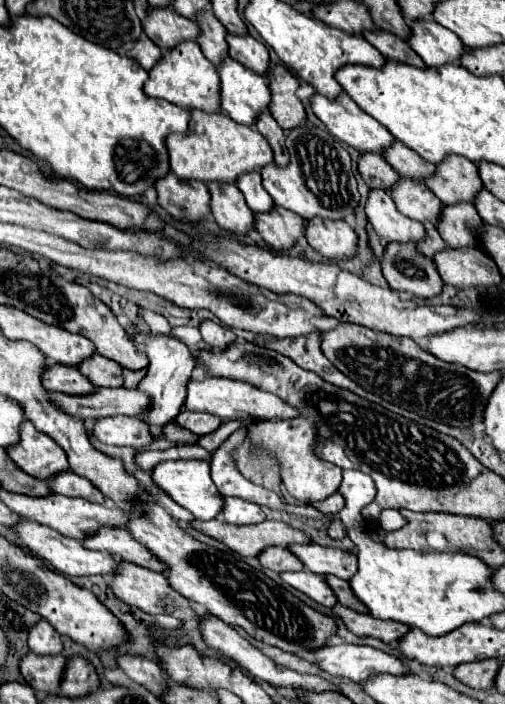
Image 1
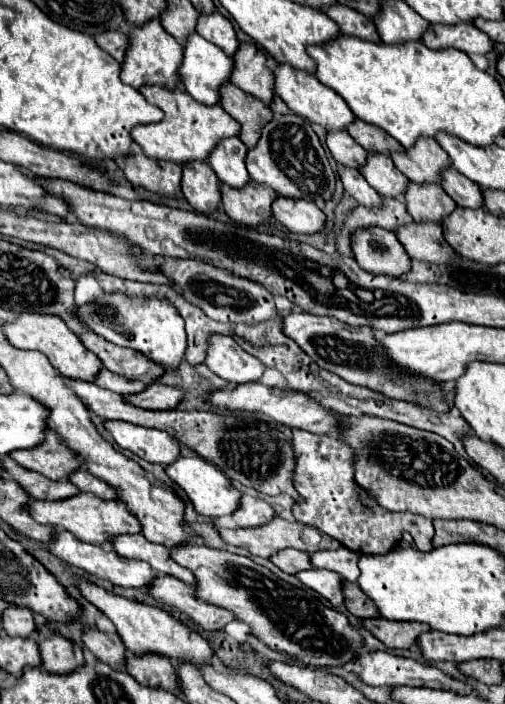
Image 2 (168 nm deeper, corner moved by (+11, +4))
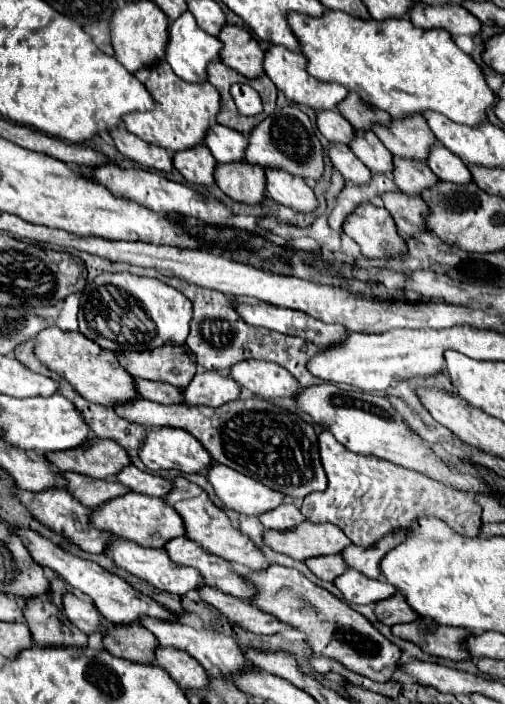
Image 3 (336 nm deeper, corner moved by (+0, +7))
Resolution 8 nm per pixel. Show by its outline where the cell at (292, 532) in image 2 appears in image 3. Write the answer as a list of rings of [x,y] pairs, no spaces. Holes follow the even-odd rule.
[[[302,523],[288,531],[266,531],[264,541],[278,553],[306,561],[320,555],[342,553],[352,541],[332,523]]]

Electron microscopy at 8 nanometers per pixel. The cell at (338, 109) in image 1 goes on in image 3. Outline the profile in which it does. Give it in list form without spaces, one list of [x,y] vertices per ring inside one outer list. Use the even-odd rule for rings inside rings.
[[[270,45],[264,53],[262,65],[266,75],[274,81],[274,85],[294,103],[302,103],[312,109],[334,109],[348,95],[348,89],[344,89],[342,85],[322,83],[322,81],[316,81],[312,75],[308,75],[306,59],[302,57],[302,53],[294,53],[282,45]]]

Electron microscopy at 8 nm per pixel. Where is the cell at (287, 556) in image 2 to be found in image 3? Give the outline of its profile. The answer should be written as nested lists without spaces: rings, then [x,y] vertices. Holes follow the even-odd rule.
[[[340,555],[316,557],[316,559],[306,561],[306,565],[308,565],[308,569],[310,569],[316,577],[320,577],[320,579],[324,579],[324,581],[334,581],[338,575],[342,575],[342,573],[348,569],[346,561],[344,561]]]

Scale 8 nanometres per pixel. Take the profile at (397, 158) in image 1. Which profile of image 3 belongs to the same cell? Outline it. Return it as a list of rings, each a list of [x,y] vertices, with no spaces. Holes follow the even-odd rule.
[[[352,91],[346,95],[344,101],[340,101],[340,105],[336,109],[342,113],[342,117],[346,117],[346,121],[354,129],[370,129],[372,123],[388,125],[392,119],[382,109],[372,109],[372,105],[360,101],[360,95],[352,93]]]

